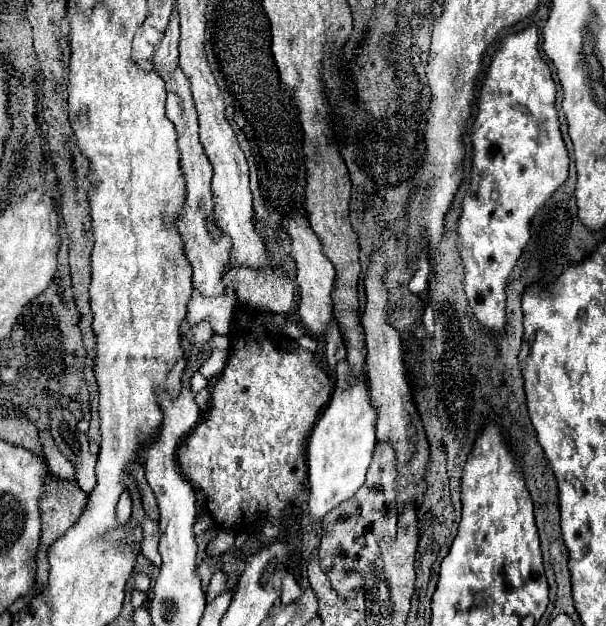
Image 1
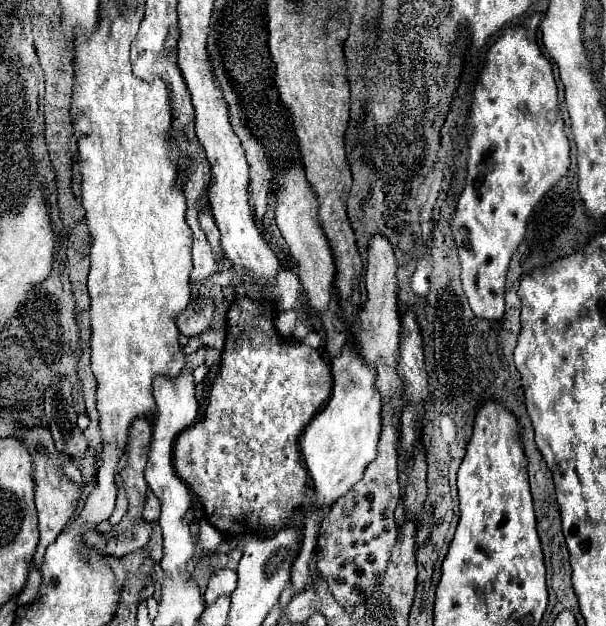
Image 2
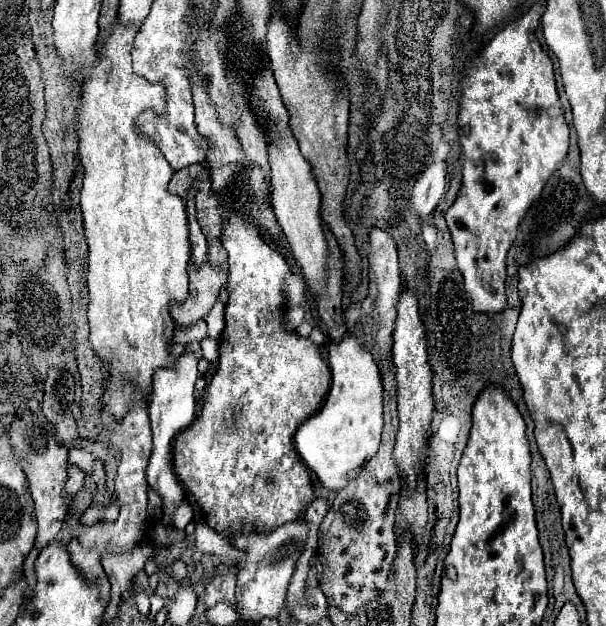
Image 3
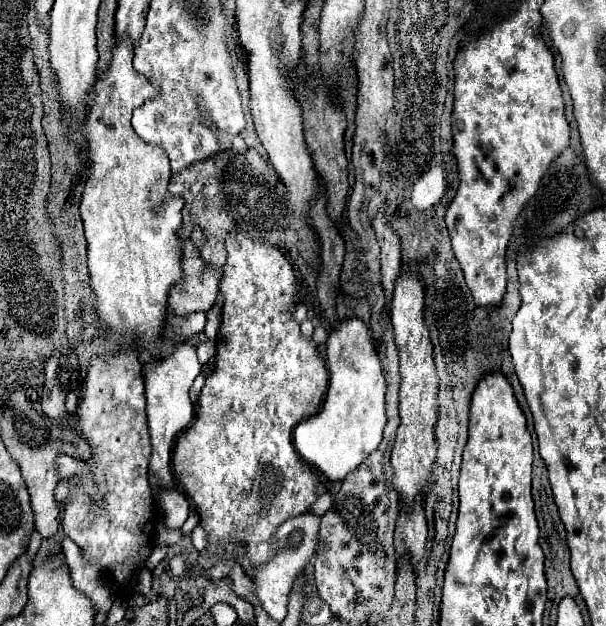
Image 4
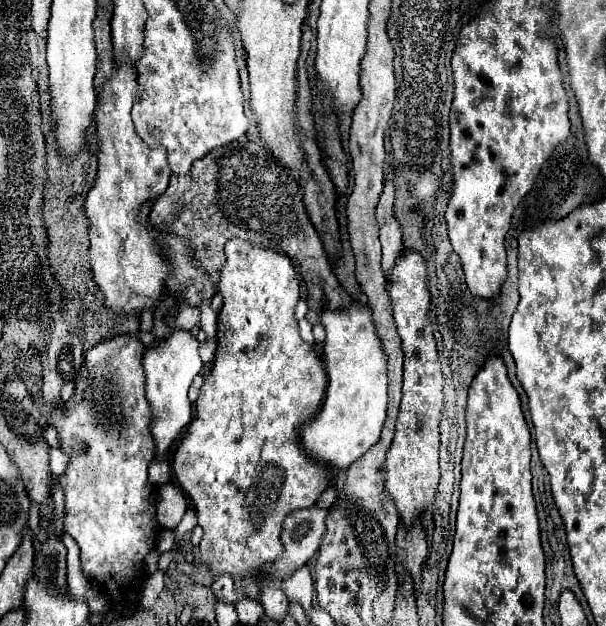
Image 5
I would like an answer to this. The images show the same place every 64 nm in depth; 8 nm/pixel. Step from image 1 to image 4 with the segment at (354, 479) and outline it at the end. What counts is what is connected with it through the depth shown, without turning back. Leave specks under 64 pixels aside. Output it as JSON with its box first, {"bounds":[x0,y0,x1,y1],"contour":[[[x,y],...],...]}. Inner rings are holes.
{"bounds":[294,318,386,482],"contour":[[[358,318],[344,320],[332,328],[326,342],[326,358],[330,386],[324,406],[316,416],[296,426],[294,444],[298,454],[326,480],[342,482],[382,442],[382,430],[386,424],[386,384],[378,352],[370,342],[368,328]]]}

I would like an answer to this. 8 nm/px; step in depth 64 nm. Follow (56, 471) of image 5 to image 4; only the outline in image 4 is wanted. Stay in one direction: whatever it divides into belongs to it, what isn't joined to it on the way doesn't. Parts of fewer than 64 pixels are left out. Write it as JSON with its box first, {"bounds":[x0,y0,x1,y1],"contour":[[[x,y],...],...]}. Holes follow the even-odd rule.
{"bounds":[56,453,83,479],"contour":[[[64,453],[58,456],[56,463],[61,479],[70,477],[78,473],[83,465],[81,461],[78,461]]]}

